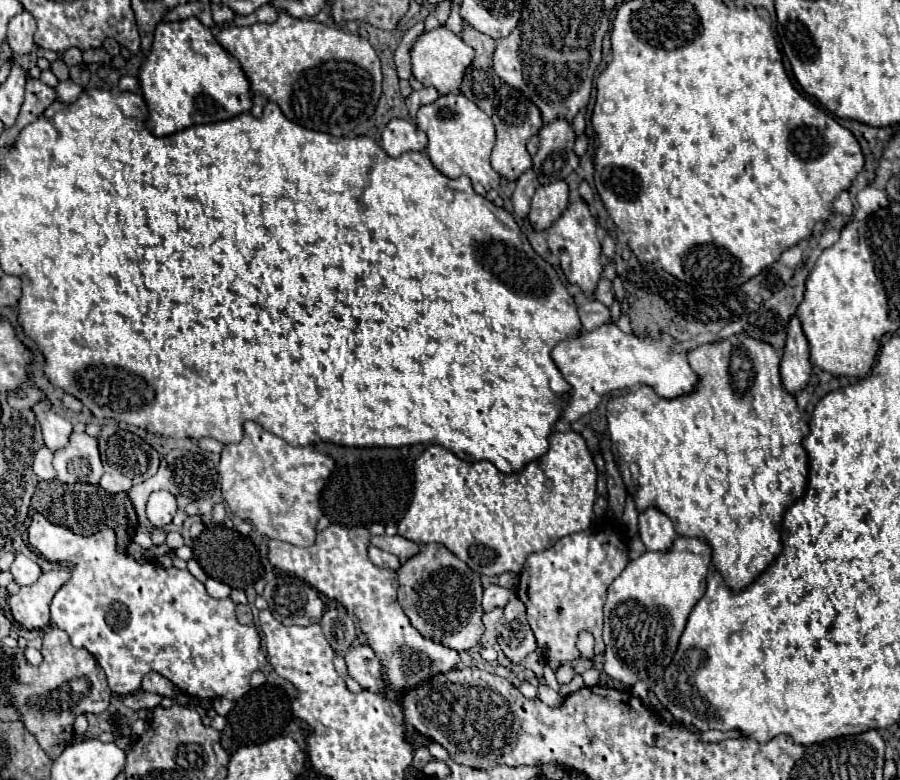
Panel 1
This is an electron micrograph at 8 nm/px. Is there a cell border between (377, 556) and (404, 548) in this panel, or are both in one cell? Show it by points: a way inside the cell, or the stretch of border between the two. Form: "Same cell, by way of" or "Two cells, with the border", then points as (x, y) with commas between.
Two cells, with the border (371, 545), (376, 546), (376, 548), (380, 548), (380, 550), (390, 552), (390, 554), (394, 554), (394, 556), (397, 556), (400, 559), (401, 563)

